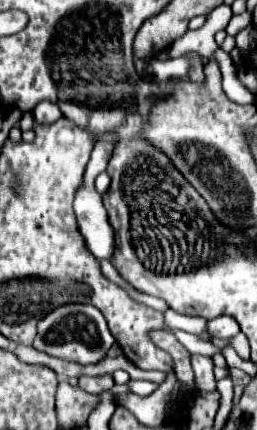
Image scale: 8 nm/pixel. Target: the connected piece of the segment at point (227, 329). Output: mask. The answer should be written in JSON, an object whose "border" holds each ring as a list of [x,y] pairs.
{"border":[[[230,316],[212,318],[212,320],[208,320],[206,326],[208,326],[208,334],[212,338],[222,338],[222,340],[230,340],[240,332],[240,326]]]}

